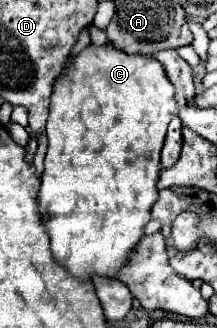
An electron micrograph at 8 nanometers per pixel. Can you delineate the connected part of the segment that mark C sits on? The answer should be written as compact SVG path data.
M88 44L80 54L76 54L62 68L62 74L52 84L50 114L48 114L48 124L46 124L48 150L46 150L46 158L44 158L44 174L42 174L42 188L38 192L38 200L40 200L40 212L44 216L46 232L50 236L50 250L52 250L54 258L64 268L68 268L74 276L78 276L82 280L90 280L94 274L116 278L116 272L128 262L128 256L130 256L132 248L144 236L146 222L150 222L150 208L158 200L156 182L158 182L158 172L160 172L160 150L164 146L166 128L168 128L170 120L176 114L178 114L178 108L176 108L176 100L174 100L174 86L168 80L168 74L164 70L164 66L152 56L126 54L122 50L116 50L112 44L104 44L104 46Z

